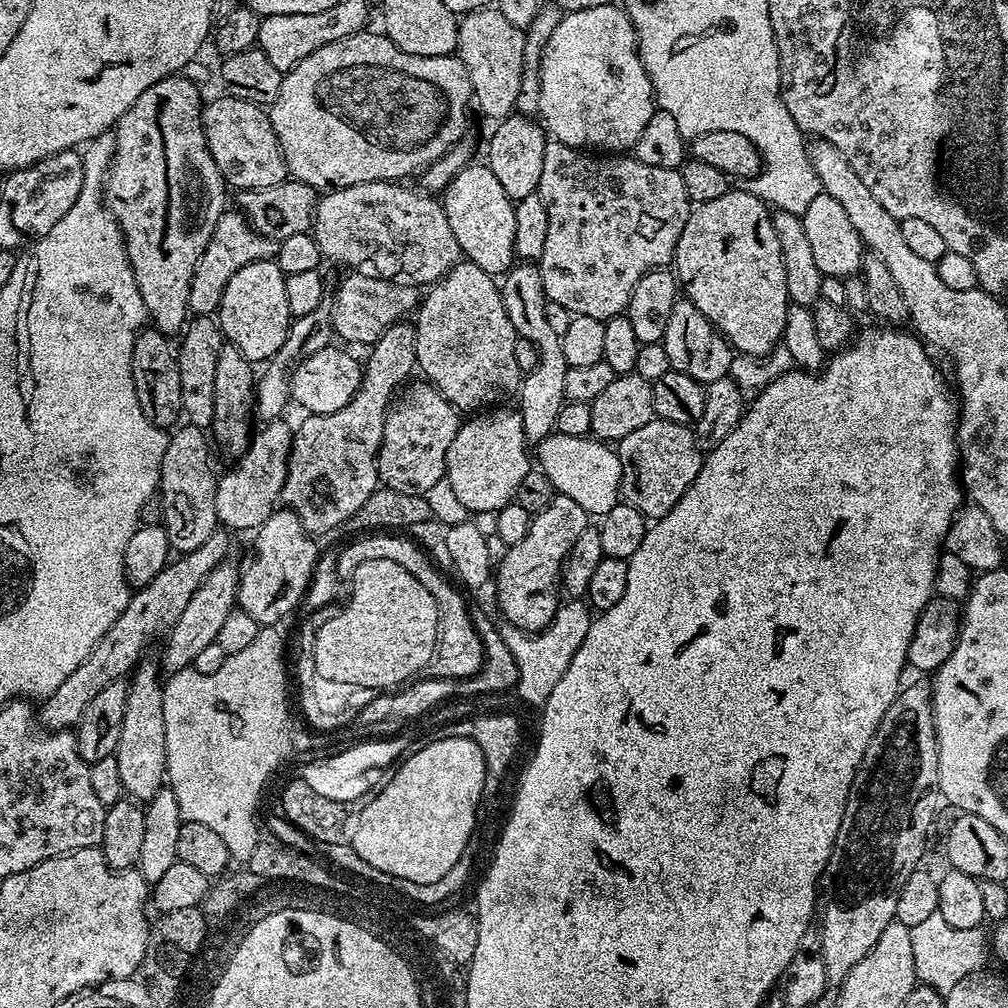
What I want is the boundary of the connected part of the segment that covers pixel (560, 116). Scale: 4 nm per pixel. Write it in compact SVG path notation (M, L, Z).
M613 3L565 13L561 17L543 52L540 77L540 116L543 125L553 139L560 140L572 148L582 150L591 148L590 146L602 146L601 149L606 152L629 151L639 143L642 130L656 111L652 80L641 62L632 20L625 9L619 9Z

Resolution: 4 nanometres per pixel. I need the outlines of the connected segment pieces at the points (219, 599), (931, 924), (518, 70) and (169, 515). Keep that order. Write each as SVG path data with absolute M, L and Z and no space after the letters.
M221 562L214 566L214 570L210 570L210 574L206 574L202 586L198 586L198 590L190 594L190 602L186 602L182 614L178 614L178 618L168 629L166 633L168 641L164 644L164 664L162 660L165 673L171 674L183 668L190 668L194 657L204 647L216 643L218 629L222 626L226 614L231 608L237 607L236 589L240 587L241 569L228 563Z
M940 912L930 914L925 921L918 922L918 925L910 930L917 979L930 985L943 996L947 995L962 978L981 971L984 966L982 962L990 954L990 934L985 927L960 930L951 926Z
M495 6L479 8L459 17L456 52L470 74L475 107L480 107L481 112L489 116L492 122L513 115L518 86L522 86L524 33L525 29L514 26L514 22L508 21L506 14L502 14Z
M185 423L183 427L177 427L168 436L168 444L160 463L158 489L158 501L160 500L160 508L164 511L162 523L166 538L170 538L172 552L176 554L198 550L198 546L202 546L206 538L210 538L218 528L214 506L218 476L217 473L212 473L212 464L208 461L209 437L205 429L196 428L190 423Z

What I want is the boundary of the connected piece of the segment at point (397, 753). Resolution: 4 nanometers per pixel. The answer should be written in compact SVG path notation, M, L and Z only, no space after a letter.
M404 736L397 740L372 740L369 744L358 745L357 748L344 748L325 760L312 760L309 764L302 765L298 778L306 782L306 786L310 786L314 794L322 794L322 798L334 798L334 802L363 800L381 783L385 773L409 751L407 748L408 740Z

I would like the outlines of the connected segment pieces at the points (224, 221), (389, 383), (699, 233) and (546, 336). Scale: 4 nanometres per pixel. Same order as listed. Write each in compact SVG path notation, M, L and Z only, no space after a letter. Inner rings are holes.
M226 210L218 218L218 226L214 226L214 234L210 234L210 242L196 263L196 273L190 282L188 310L193 317L212 316L220 307L220 299L224 293L226 282L234 278L242 266L250 266L250 262L271 260L276 254L277 241L258 234L239 210Z
M415 323L391 324L371 345L368 364L366 360L362 368L360 389L350 402L342 410L334 410L332 416L305 415L300 429L295 429L282 500L305 532L317 534L339 524L347 525L366 498L376 492L380 478L376 459L382 446L384 423L398 389L413 375L412 368L414 372L417 367L417 346Z
M729 190L726 194L722 194L722 198L714 198L714 202L697 204L689 211L688 221L682 230L682 238L678 238L674 257L674 272L678 277L678 284L683 295L691 304L698 306L698 310L702 310L702 314L706 314L708 321L725 336L737 353L746 355L765 356L770 353L773 348L781 343L786 326L786 312L790 301L787 294L786 273L783 269L782 250L779 248L778 234L772 225L772 215L773 213L768 205L755 196L752 191L736 192L736 190Z
M516 262L499 281L502 306L506 306L506 318L514 326L517 337L528 340L538 350L538 366L521 379L518 389L518 411L524 423L525 438L528 442L539 442L556 431L558 410L566 403L564 383L566 379L566 354L562 354L561 336L554 334L554 329L546 322L548 295L542 286L542 274L532 262Z

